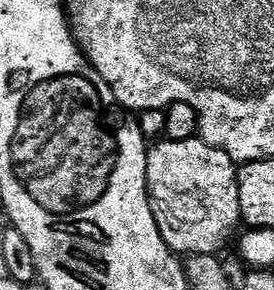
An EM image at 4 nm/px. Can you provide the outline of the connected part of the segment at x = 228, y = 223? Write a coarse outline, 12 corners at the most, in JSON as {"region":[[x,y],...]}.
{"region":[[201,137],[155,142],[161,237],[217,254],[241,224],[238,165]]}

